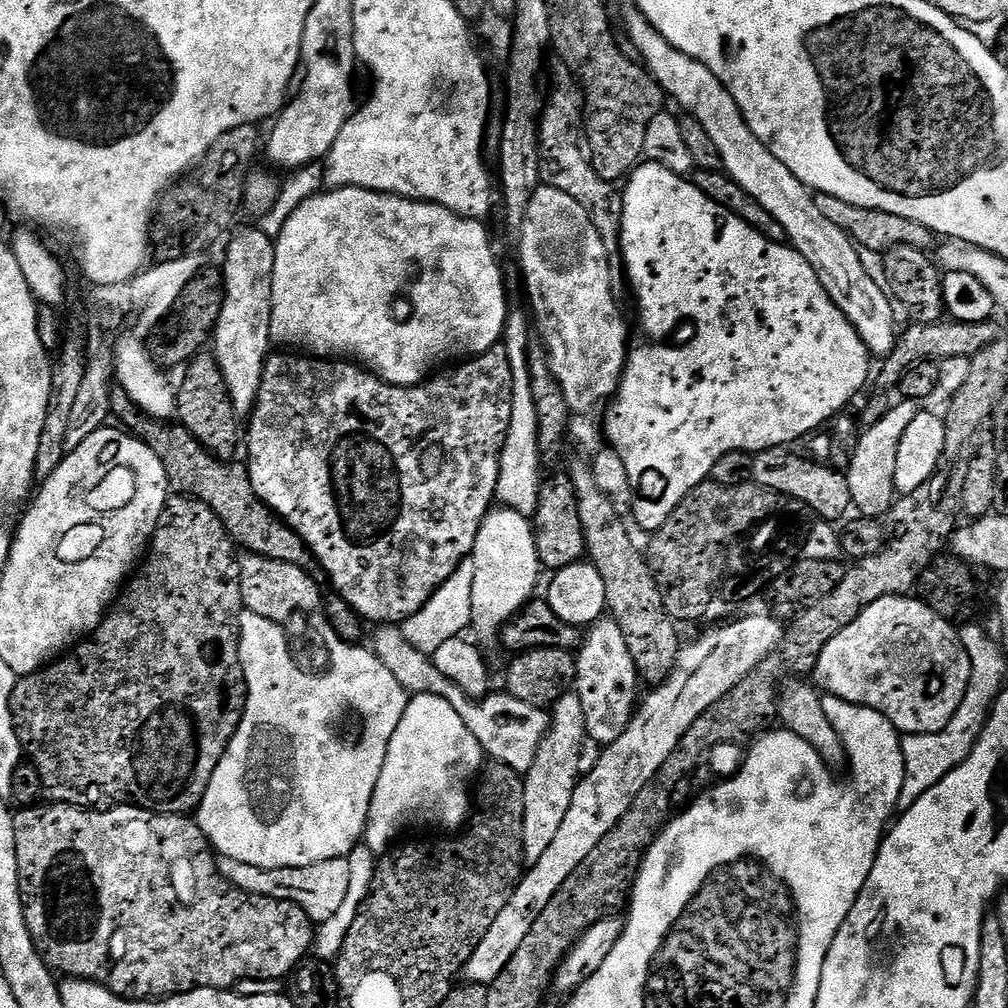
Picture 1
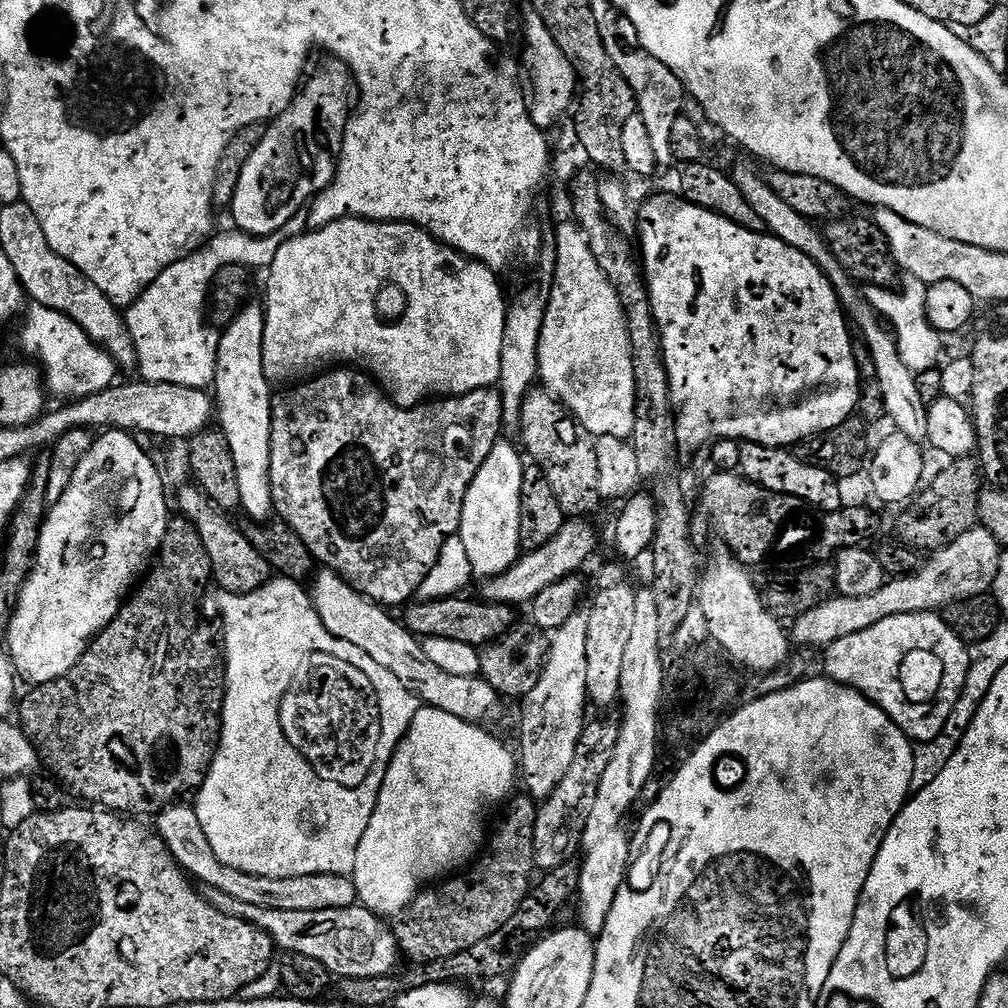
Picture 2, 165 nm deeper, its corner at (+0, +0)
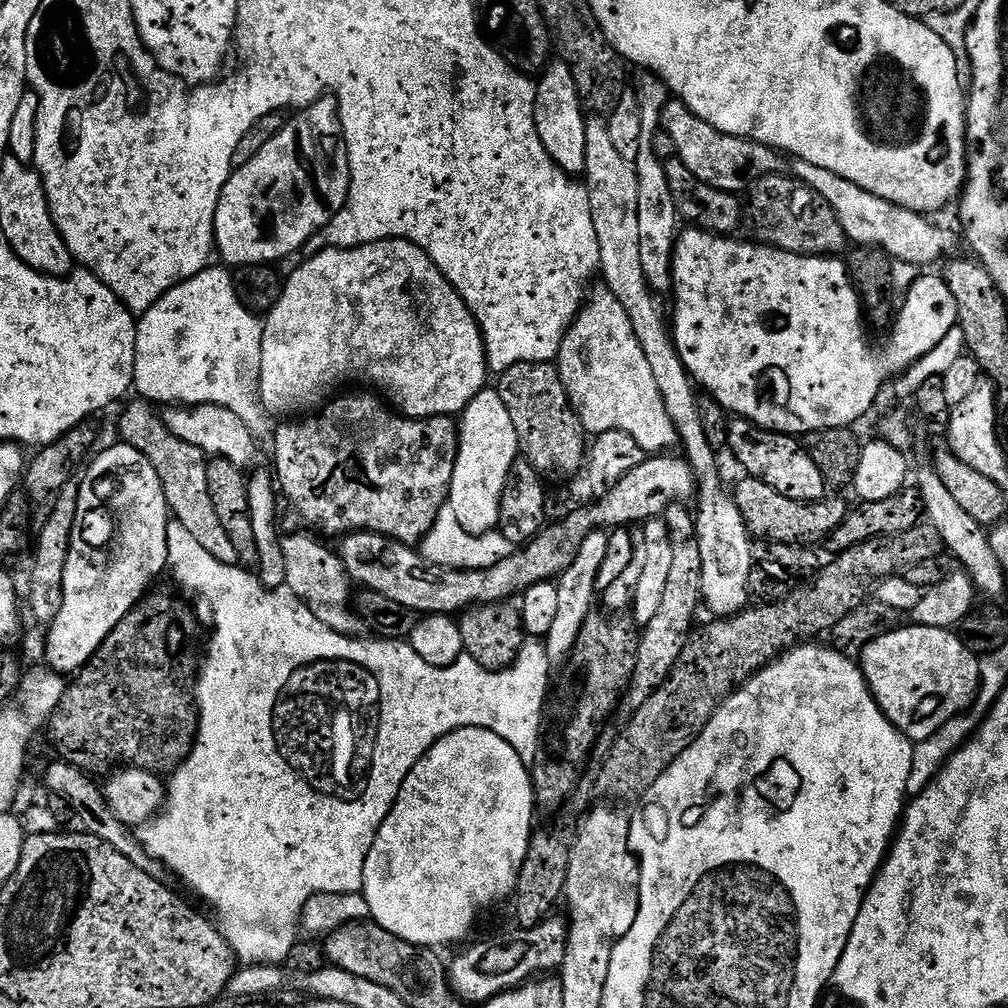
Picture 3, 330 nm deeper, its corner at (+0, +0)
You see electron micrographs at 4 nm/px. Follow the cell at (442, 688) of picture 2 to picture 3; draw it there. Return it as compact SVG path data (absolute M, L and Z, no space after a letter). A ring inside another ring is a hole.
M285 535L281 539L282 555L286 562L285 585L312 611L318 622L330 626L330 630L335 632L356 636L362 625L359 616L350 607L354 592L348 589L348 574L340 563L339 555L333 549L331 552L326 545L319 544L315 535L312 536Z

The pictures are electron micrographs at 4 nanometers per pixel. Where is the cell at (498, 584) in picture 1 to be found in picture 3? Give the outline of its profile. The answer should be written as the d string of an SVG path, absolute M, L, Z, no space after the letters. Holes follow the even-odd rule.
M485 386L458 416L458 447L447 507L462 522L462 530L480 536L497 527L502 490L519 456L518 430L514 430L506 402L495 387Z

